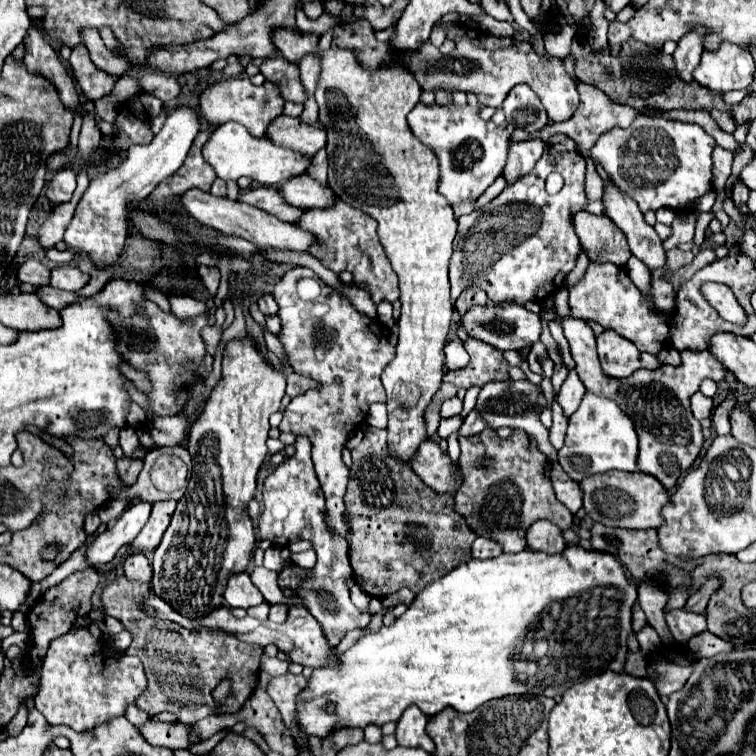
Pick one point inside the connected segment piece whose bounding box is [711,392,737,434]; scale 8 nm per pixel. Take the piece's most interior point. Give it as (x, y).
(721, 425)

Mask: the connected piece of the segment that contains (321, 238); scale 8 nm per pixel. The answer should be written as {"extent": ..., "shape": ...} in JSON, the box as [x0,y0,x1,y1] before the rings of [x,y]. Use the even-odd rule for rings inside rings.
{"extent":[295,200,399,304],"shape":[[[335,200],[335,206],[329,208],[311,208],[301,214],[301,218],[295,222],[295,226],[305,228],[315,236],[315,242],[309,248],[309,254],[321,260],[321,264],[335,274],[341,274],[343,270],[349,270],[353,274],[353,282],[359,286],[365,286],[371,300],[375,304],[387,300],[395,302],[399,298],[399,280],[395,276],[395,270],[391,268],[391,262],[385,254],[385,248],[377,236],[377,224],[371,216],[351,208],[343,200]]]}

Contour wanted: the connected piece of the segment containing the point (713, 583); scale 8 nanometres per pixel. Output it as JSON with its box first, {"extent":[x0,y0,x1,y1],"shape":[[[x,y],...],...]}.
{"extent":[685,578,719,614],"shape":[[[711,578],[699,592],[695,592],[689,600],[687,600],[687,604],[685,604],[685,608],[687,608],[687,612],[695,612],[695,614],[703,614],[705,612],[705,608],[707,608],[707,602],[709,602],[709,596],[717,590],[717,586],[719,586],[719,582],[715,580],[715,578]]]}

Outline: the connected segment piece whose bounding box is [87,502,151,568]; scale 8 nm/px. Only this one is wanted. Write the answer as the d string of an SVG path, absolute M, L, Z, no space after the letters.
M149 502L131 504L131 506L121 514L121 518L115 522L115 526L109 528L109 530L105 530L105 532L103 532L99 538L95 538L95 542L89 546L89 550L87 550L89 562L91 562L95 568L111 562L113 556L115 556L115 552L117 552L121 546L127 546L127 544L137 536L137 532L145 526L145 522L149 520L149 514L151 514L151 504L149 504Z

